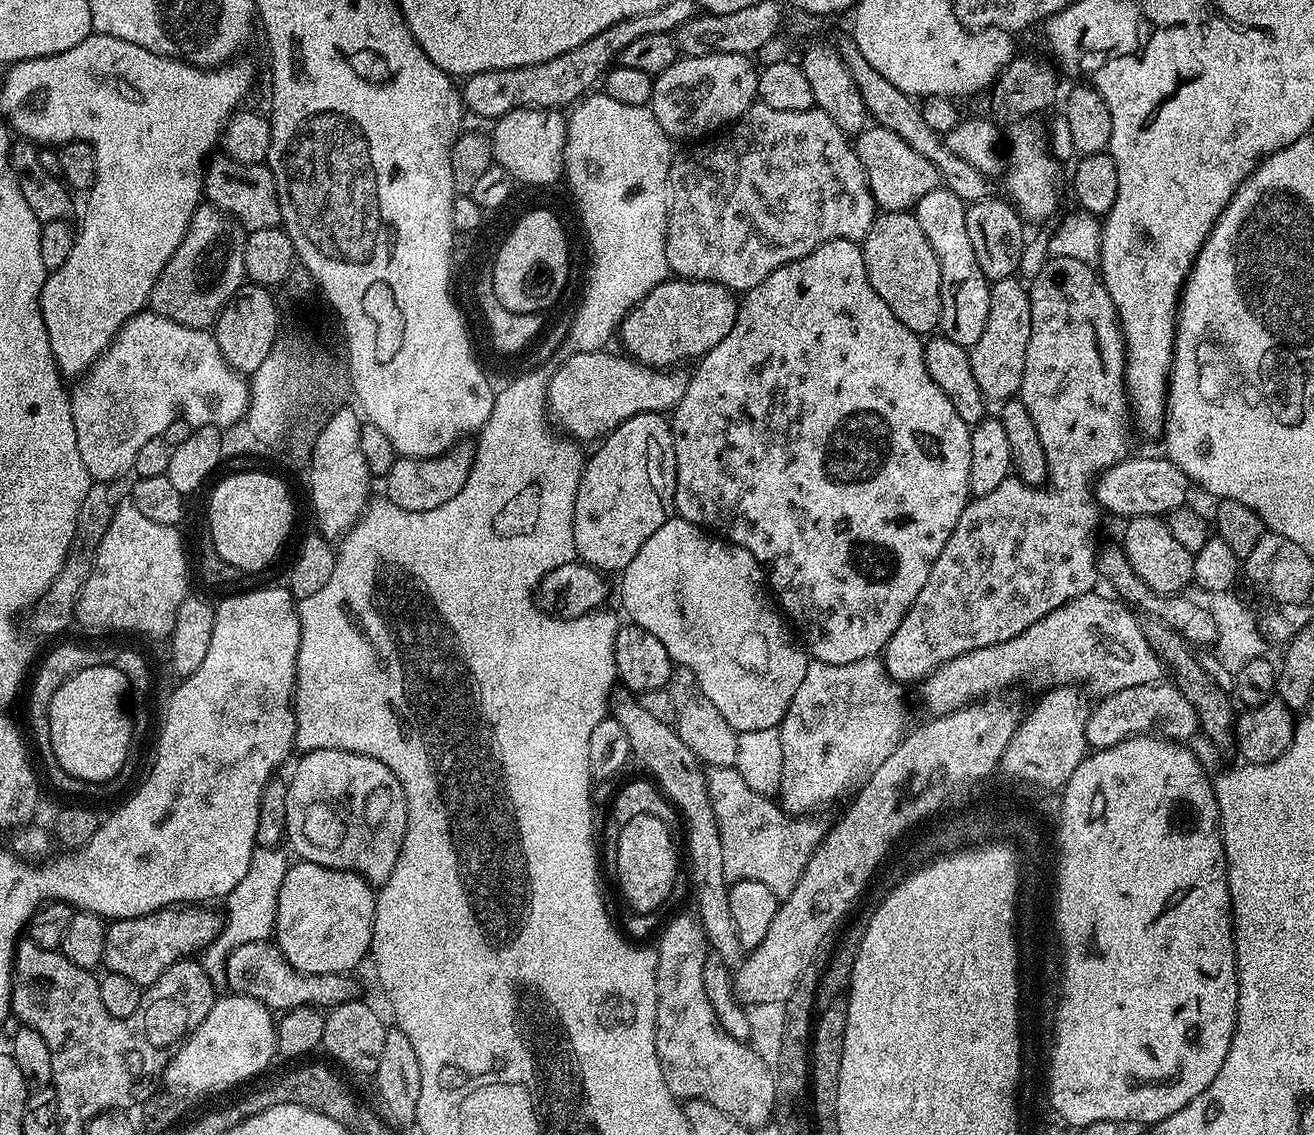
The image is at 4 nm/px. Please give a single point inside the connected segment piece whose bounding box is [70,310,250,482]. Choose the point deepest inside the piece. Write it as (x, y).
(156, 371)

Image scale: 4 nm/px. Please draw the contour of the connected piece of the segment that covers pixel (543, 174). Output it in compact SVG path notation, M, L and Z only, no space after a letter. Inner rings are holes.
M519 108L500 117L491 125L492 158L520 184L552 184L566 172L564 151L568 121L563 111L555 108Z

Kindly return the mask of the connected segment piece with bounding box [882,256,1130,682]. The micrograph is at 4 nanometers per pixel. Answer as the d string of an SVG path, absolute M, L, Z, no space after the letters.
M1054 256L1047 262L1049 264L1041 266L1040 273L1033 278L1032 284L1027 285L1028 297L1030 298L1030 342L1026 342L1026 368L1022 370L1022 386L1018 393L1018 398L1026 406L1026 411L1030 414L1031 421L1034 422L1034 430L1038 430L1038 442L1042 442L1042 450L1046 450L1047 481L1043 486L1033 486L1010 478L1006 482L1002 482L1002 486L990 490L990 494L969 499L968 505L962 510L962 518L958 518L958 526L954 526L946 546L942 546L942 554L938 554L938 558L930 570L930 578L926 578L926 586L922 586L922 590L918 590L918 598L914 598L914 602L902 618L898 630L894 630L890 642L884 647L882 653L884 669L897 682L905 682L904 680L923 681L925 676L928 676L948 660L958 658L970 650L978 650L1006 642L1010 638L1022 634L1022 630L1034 626L1034 622L1046 618L1046 614L1050 614L1050 610L1058 610L1066 602L1093 591L1097 587L1098 543L1096 544L1094 530L1100 524L1102 509L1096 503L1094 481L1100 473L1125 459L1130 452L1128 440L1124 437L1123 430L1120 429L1120 403L1125 403L1126 400L1124 336L1120 333L1120 322L1116 318L1114 302L1110 302L1104 281L1100 279L1097 269L1093 265L1091 268L1091 263L1088 260Z

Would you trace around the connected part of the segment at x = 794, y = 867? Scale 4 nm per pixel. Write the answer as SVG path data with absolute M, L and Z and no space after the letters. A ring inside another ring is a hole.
M734 766L709 767L706 783L710 802L714 806L714 818L718 818L718 834L722 838L722 866L728 881L762 882L762 886L770 886L777 898L789 896L798 886L810 858L824 839L825 826L812 820L816 818L789 815L775 799L763 792L750 790Z

